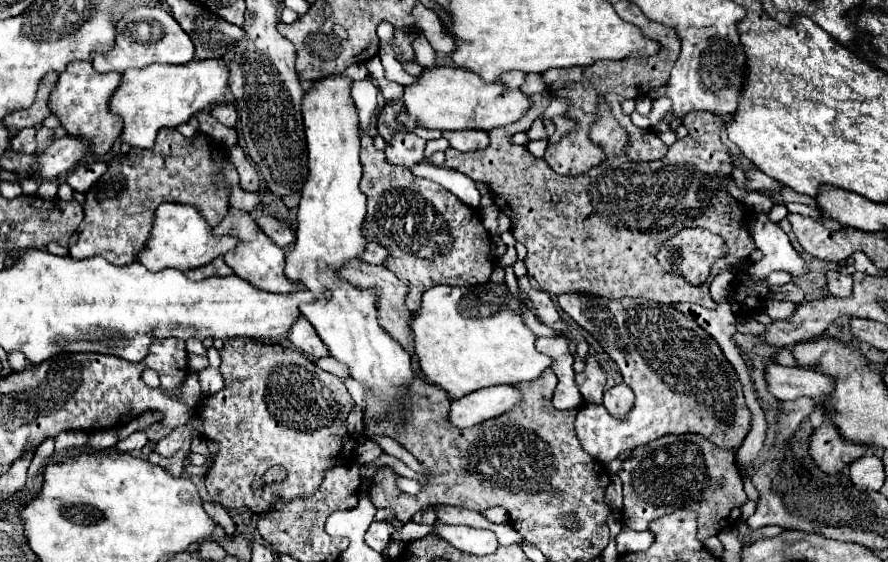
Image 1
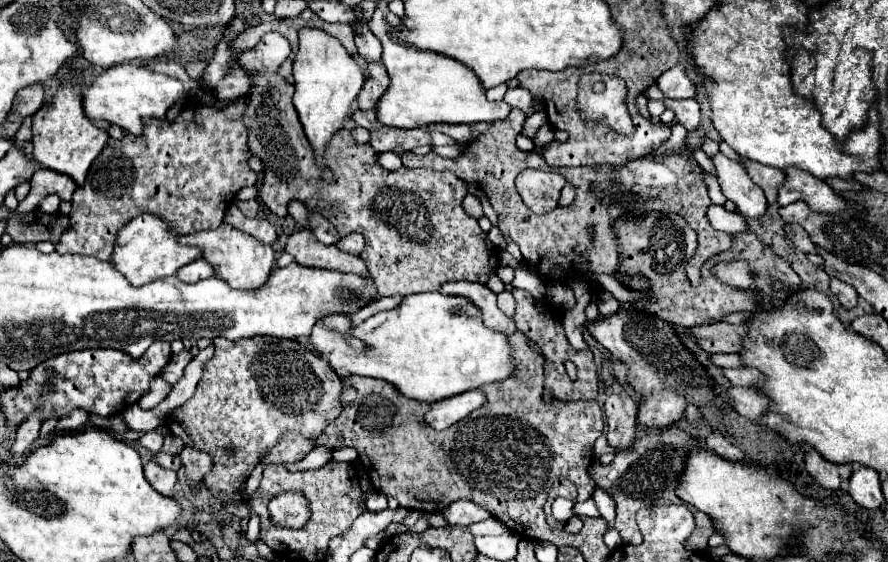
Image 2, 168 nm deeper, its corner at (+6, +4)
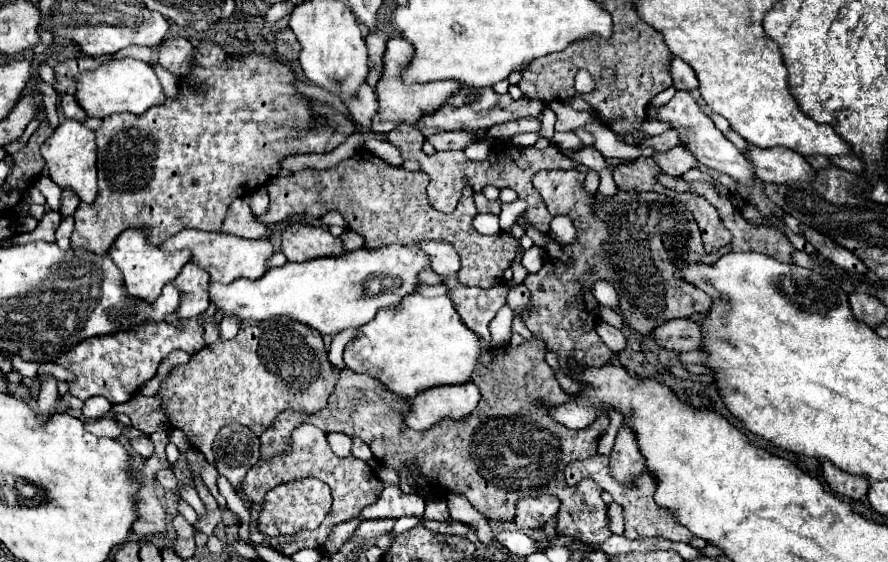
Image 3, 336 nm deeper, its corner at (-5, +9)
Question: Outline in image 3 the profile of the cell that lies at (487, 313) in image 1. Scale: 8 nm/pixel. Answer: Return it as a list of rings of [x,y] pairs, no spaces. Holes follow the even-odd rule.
[[[420,294],[404,296],[402,304],[396,308],[380,308],[376,318],[364,324],[362,332],[352,338],[344,350],[344,364],[354,372],[368,372],[384,386],[392,388],[402,398],[412,398],[422,394],[424,390],[436,386],[452,386],[452,384],[466,384],[472,380],[472,374],[482,366],[480,356],[488,352],[488,346],[482,344],[480,336],[472,332],[456,312],[456,306],[448,296],[424,298]]]

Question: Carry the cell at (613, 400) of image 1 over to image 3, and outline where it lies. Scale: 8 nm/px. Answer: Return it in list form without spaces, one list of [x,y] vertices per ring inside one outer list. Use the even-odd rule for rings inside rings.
[[[622,424],[616,436],[616,444],[614,450],[610,454],[612,458],[612,474],[622,480],[624,484],[632,484],[632,478],[638,476],[644,470],[644,456],[640,456],[640,448],[638,448],[638,440],[632,428],[628,428],[628,424]]]

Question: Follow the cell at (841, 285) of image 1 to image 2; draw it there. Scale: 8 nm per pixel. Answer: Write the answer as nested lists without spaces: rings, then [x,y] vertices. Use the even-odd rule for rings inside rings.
[[[831,279],[831,293],[841,301],[843,309],[853,309],[857,307],[857,291],[849,287],[847,283],[841,283],[839,279]]]

